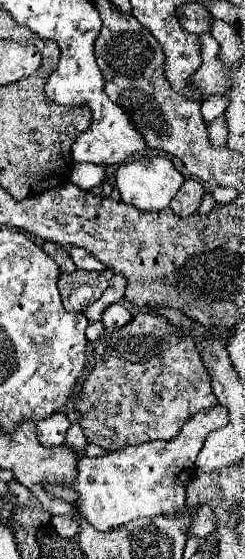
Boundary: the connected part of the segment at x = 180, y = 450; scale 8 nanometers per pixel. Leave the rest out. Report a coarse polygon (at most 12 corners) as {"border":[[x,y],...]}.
{"border":[[217,403],[169,441],[81,457],[45,484],[97,531],[185,507]]}

